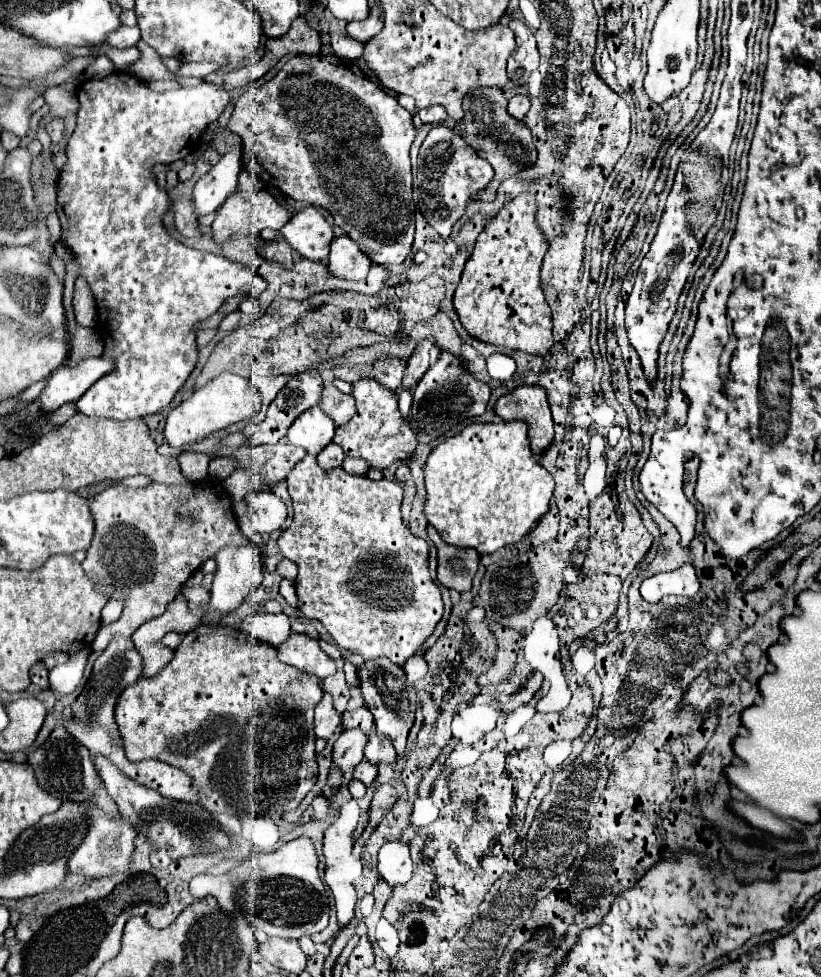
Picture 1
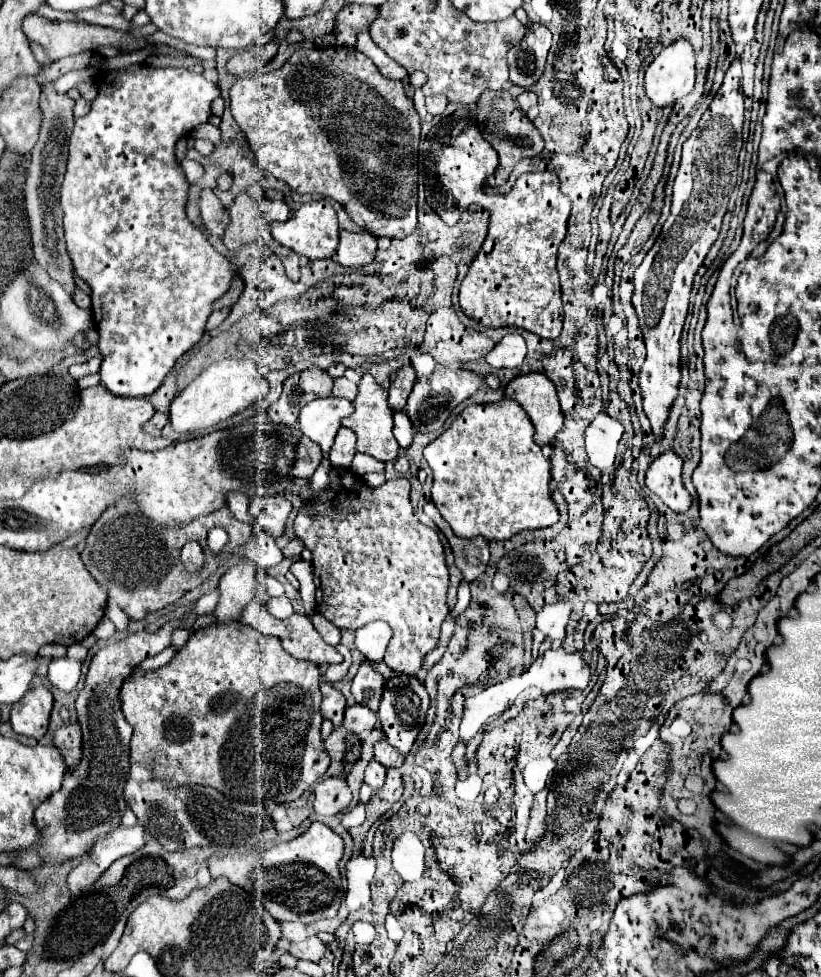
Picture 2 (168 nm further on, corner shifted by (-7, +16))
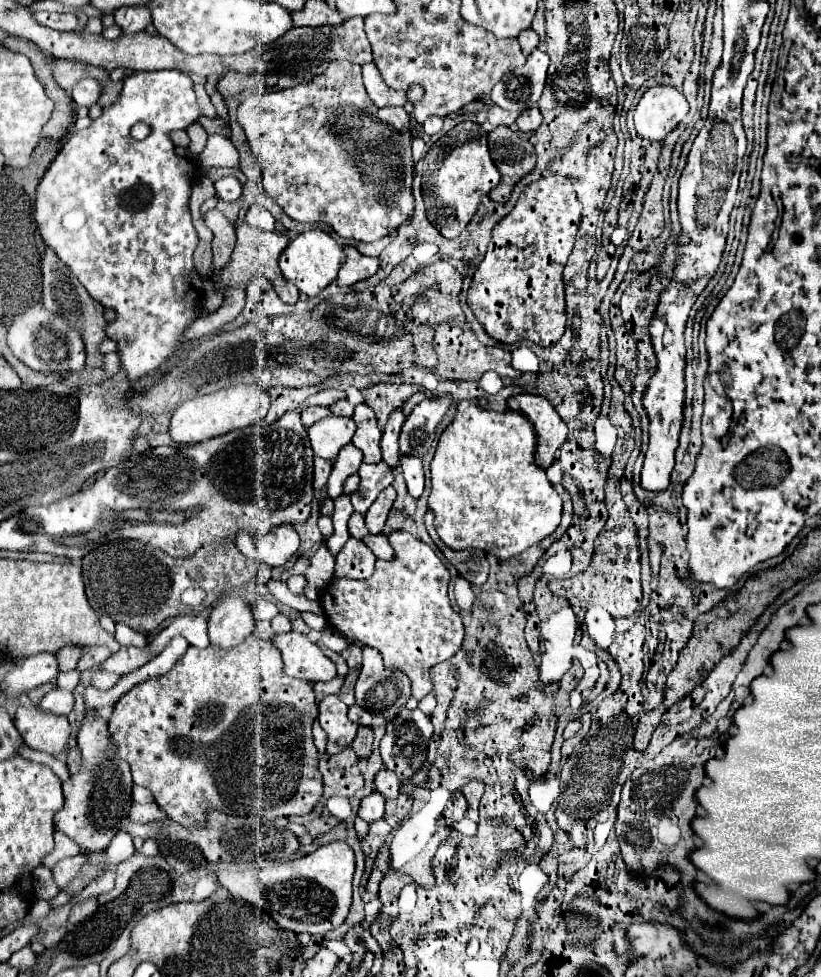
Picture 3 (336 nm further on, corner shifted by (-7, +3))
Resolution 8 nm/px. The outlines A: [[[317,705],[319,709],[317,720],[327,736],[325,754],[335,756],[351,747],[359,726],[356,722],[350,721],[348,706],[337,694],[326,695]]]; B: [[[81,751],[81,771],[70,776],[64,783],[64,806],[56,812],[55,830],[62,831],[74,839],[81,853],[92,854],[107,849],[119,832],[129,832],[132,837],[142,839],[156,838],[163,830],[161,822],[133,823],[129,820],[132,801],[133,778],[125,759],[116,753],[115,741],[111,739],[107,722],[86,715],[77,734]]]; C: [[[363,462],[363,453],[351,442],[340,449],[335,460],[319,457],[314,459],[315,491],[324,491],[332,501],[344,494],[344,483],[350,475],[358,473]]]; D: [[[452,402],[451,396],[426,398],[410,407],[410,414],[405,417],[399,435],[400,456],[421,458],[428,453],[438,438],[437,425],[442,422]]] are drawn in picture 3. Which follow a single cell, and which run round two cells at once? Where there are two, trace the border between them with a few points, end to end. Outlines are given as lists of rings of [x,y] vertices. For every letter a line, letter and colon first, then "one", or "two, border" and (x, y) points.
A: one
B: one
C: two, border (333, 460), (328, 475), (324, 490)
D: one

